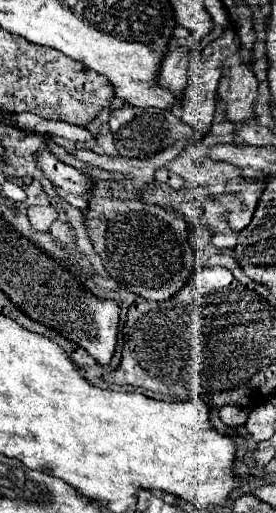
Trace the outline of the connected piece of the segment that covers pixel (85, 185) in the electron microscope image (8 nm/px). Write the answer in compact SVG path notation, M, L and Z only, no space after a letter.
M44 145L34 155L36 155L36 161L40 163L44 177L56 189L58 197L62 197L64 201L68 201L70 205L78 209L86 209L86 201L88 201L86 195L90 189L90 179L84 177L78 169L62 163L56 155L52 155L48 145Z

